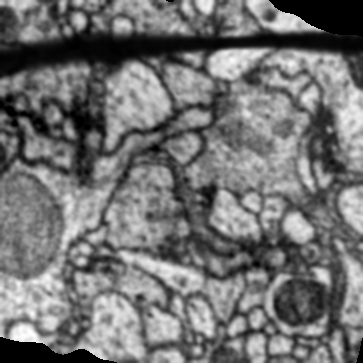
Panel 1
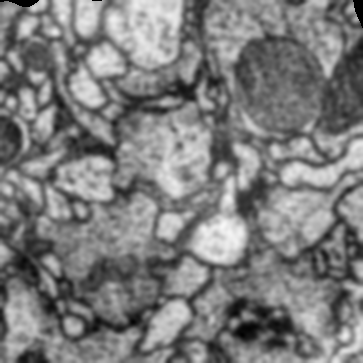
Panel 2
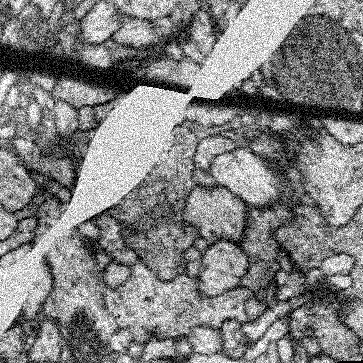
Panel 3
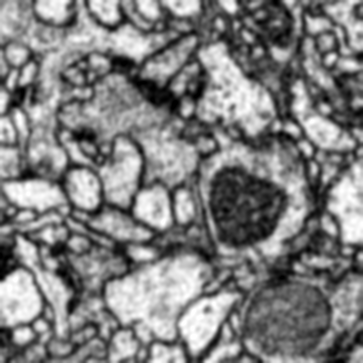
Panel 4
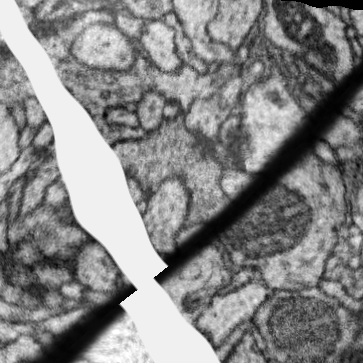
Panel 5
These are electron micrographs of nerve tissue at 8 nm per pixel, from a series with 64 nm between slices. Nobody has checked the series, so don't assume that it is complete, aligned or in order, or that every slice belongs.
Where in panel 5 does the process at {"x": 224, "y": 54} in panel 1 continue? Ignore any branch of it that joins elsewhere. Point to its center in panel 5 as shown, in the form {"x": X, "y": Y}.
{"x": 93, "y": 267}

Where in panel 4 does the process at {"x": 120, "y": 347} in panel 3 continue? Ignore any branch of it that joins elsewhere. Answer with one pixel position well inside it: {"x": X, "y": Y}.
{"x": 27, "y": 74}

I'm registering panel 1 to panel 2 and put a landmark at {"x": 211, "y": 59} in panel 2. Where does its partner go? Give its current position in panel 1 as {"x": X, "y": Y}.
{"x": 70, "y": 281}

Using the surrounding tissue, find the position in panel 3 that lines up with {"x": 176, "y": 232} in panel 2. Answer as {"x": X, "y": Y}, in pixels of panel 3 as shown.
{"x": 209, "y": 164}

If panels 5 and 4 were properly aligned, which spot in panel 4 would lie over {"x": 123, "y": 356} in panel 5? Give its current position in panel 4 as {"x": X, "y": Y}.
{"x": 153, "y": 324}

